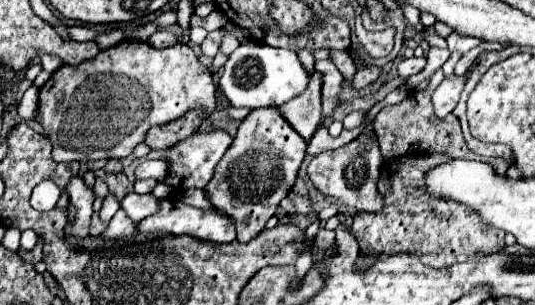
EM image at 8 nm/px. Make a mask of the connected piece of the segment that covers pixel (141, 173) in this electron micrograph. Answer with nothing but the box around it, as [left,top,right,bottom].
[135,159,167,179]

